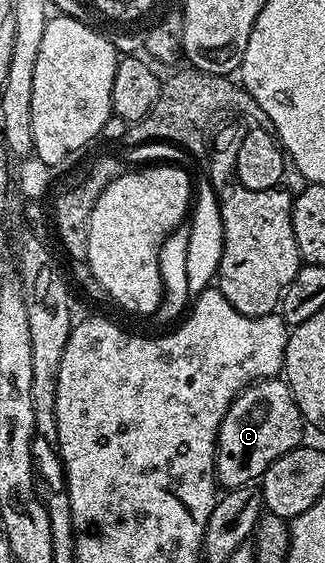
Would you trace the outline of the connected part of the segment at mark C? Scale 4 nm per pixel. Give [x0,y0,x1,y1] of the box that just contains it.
[217,379,305,490]

